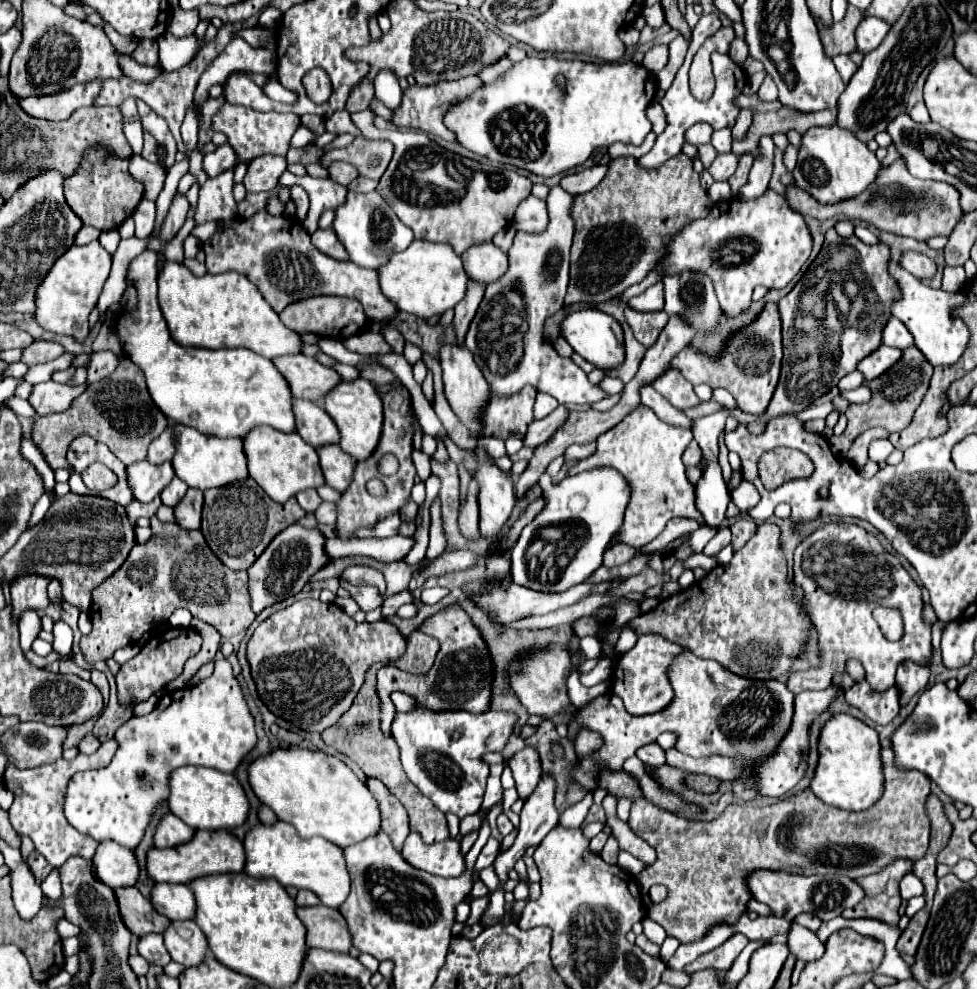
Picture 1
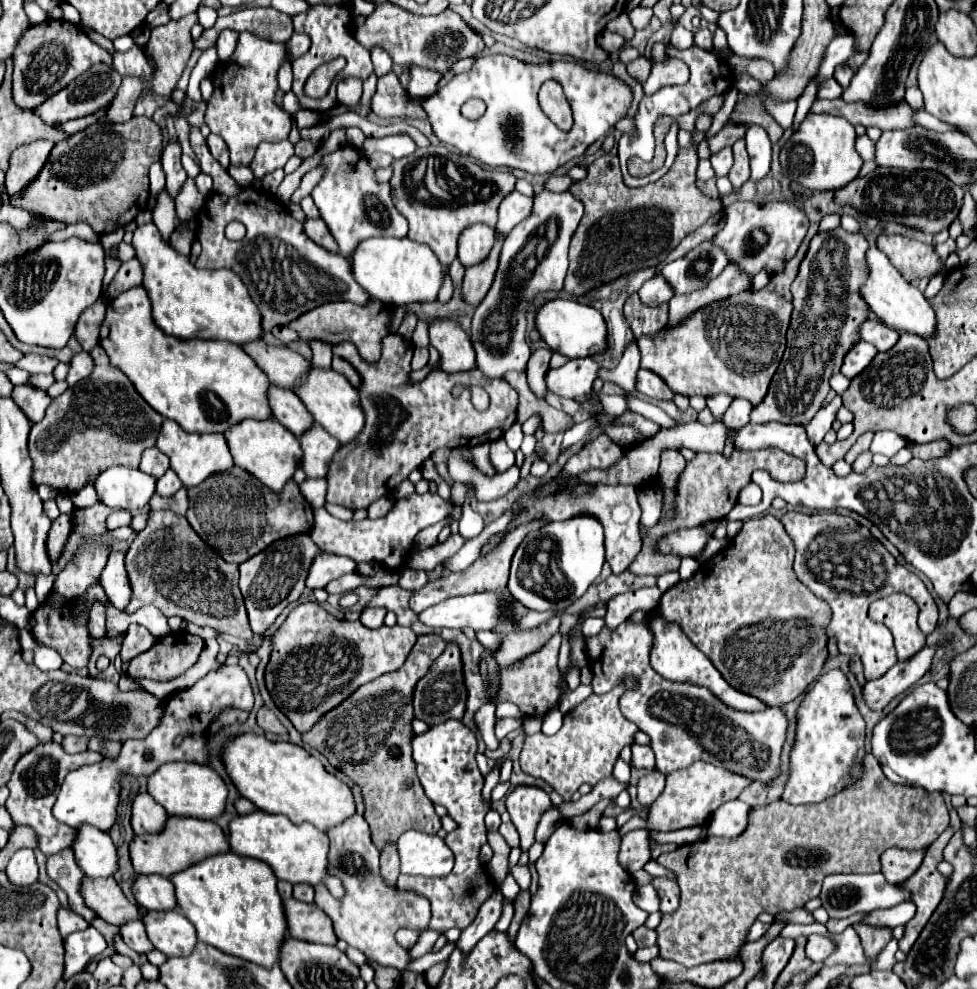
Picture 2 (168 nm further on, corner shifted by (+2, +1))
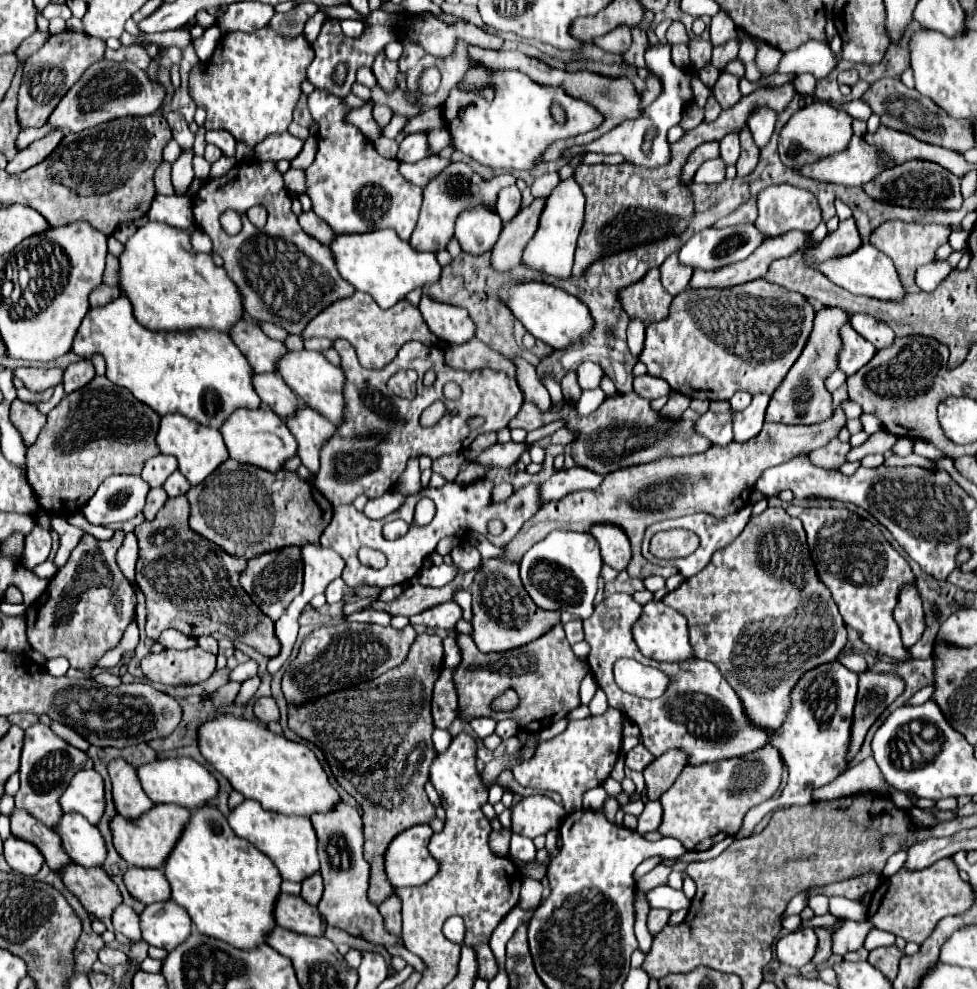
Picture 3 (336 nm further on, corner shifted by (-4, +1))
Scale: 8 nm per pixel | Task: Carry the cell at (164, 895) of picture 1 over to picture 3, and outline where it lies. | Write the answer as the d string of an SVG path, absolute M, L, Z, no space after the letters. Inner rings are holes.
M128 867L128 871L124 873L124 885L128 893L144 905L170 899L170 885L162 869Z

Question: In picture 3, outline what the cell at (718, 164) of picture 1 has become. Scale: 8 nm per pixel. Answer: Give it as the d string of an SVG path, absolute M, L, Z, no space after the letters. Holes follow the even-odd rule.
M732 131L720 141L720 157L724 159L726 165L734 165L740 155L740 141L738 141L738 131Z

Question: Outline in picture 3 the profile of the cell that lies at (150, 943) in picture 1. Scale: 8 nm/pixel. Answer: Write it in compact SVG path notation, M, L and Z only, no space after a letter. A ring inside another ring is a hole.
M122 905L112 913L112 925L114 925L114 931L122 933L130 941L140 941L142 939L140 925L138 925L138 915L128 905Z

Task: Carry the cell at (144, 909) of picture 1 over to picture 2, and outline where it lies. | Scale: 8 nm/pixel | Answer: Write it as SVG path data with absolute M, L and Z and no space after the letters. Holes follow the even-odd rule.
M84 877L82 881L82 897L96 911L96 915L112 925L124 925L128 919L142 919L138 905L130 903L122 893L120 885L112 879L90 879Z

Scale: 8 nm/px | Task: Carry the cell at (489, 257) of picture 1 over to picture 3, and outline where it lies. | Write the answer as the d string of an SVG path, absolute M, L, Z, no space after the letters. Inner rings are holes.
M484 205L466 207L456 219L456 233L462 251L482 255L494 247L502 231L502 219Z

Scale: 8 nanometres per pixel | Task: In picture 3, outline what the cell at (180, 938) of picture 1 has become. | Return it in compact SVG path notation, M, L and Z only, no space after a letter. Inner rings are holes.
M172 899L146 905L140 913L142 939L154 947L172 951L192 931L190 915Z

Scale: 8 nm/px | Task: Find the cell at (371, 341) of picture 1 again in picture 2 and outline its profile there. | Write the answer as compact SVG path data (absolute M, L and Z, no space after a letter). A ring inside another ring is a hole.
M386 335L382 339L382 355L376 363L368 363L360 357L354 343L332 345L332 353L350 361L360 377L362 387L360 399L366 413L364 431L348 445L342 445L328 471L328 503L348 507L352 511L366 509L376 499L388 495L396 485L408 479L408 475L422 465L430 453L446 445L450 449L462 445L492 443L504 435L514 423L518 413L518 391L504 379L488 379L478 367L462 373L444 373L434 369L420 383L408 379L412 361L412 343L404 341L400 335ZM470 385L480 385L490 395L490 407L486 411L476 411L470 401Z

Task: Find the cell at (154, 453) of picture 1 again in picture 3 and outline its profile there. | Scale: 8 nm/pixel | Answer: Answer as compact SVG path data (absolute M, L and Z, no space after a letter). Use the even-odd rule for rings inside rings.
M156 455L146 461L146 465L142 469L142 479L150 487L162 487L174 469L178 469L178 463L172 455Z

